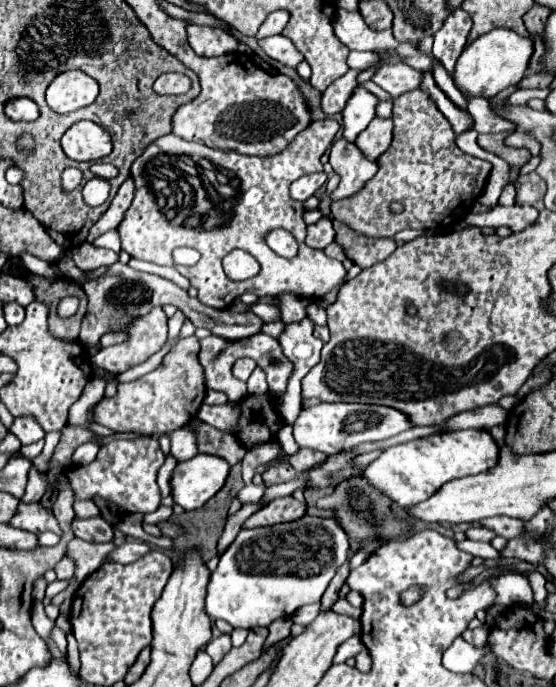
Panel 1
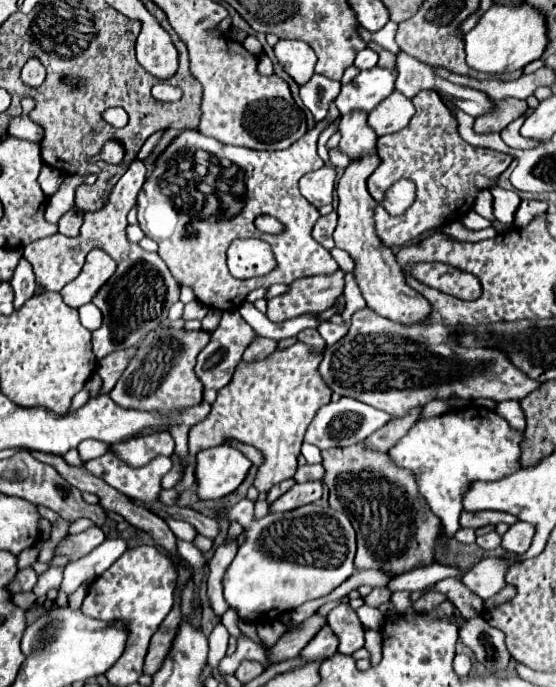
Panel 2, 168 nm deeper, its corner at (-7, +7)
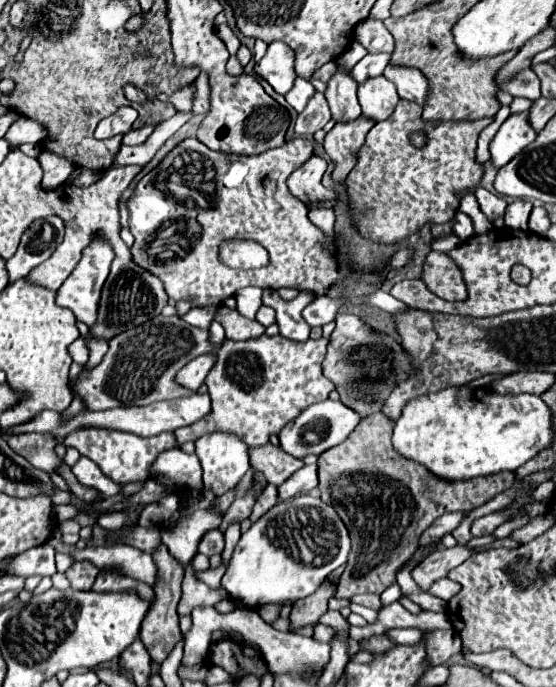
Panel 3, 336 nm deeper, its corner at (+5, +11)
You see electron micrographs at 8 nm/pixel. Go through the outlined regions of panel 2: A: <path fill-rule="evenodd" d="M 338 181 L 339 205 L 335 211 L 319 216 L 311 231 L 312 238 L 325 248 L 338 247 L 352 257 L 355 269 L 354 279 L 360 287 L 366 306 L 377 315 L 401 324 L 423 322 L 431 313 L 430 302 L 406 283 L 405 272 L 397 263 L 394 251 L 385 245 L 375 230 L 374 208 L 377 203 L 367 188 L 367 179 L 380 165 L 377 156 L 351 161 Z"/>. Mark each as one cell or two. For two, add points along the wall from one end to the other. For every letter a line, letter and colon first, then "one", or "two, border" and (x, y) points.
A: two, border (336, 212), (336, 225), (332, 234), (335, 246)

